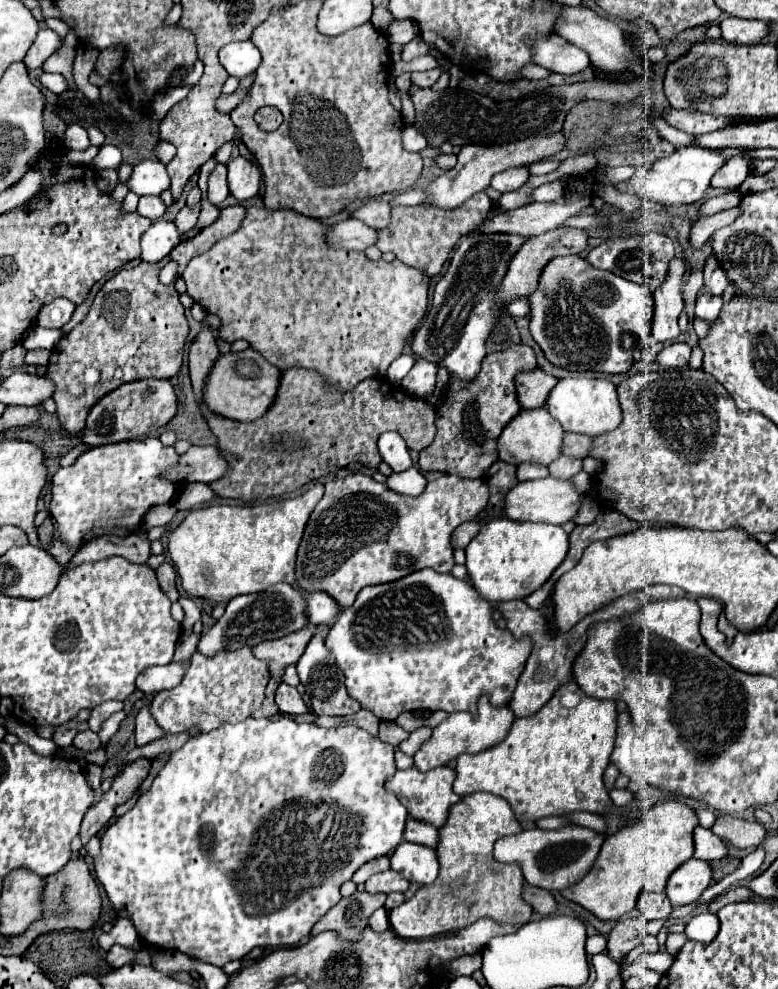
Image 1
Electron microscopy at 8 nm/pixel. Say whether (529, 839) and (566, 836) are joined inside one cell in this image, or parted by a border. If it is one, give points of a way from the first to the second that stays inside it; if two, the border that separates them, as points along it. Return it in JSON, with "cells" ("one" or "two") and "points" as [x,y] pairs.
{"cells":"one","points":[[548,835]]}

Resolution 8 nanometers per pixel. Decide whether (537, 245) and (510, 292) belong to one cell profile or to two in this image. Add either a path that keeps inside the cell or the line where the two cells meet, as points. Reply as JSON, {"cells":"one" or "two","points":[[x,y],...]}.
{"cells":"one","points":[[513,290]]}

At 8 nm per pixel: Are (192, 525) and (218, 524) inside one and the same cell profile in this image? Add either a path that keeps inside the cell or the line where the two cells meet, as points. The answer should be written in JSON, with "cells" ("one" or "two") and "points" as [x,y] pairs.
{"cells":"one","points":[[203,524]]}

